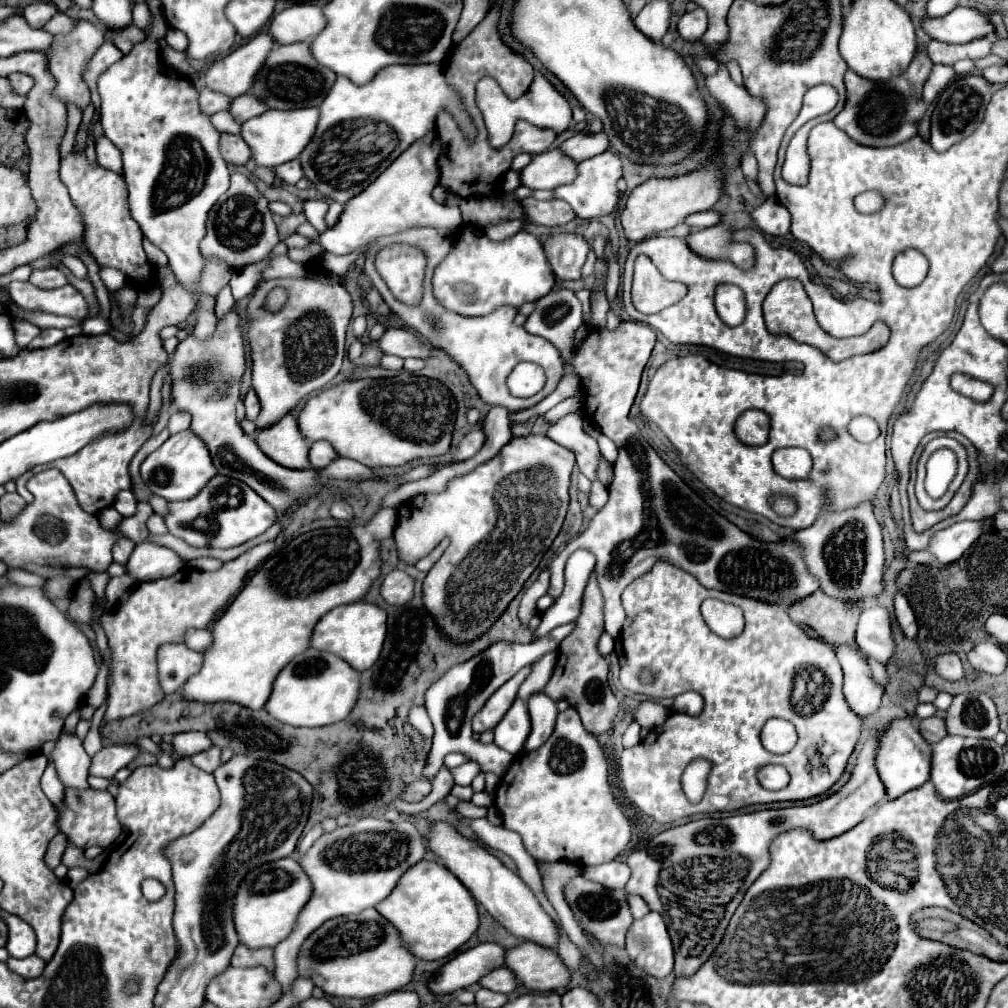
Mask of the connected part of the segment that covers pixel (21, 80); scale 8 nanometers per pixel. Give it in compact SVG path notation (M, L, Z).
M11 74L9 82L13 86L13 92L17 94L27 94L33 88L33 78L27 74Z

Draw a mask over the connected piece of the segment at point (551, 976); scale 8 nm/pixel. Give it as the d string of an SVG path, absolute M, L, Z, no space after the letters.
M533 942L507 950L505 966L517 974L523 986L539 992L567 988L573 974L557 952Z

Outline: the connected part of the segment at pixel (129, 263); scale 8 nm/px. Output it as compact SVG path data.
M71 150L67 158L61 158L61 180L71 192L73 204L83 214L85 224L85 246L93 254L93 258L101 266L113 266L127 274L129 280L133 280L139 288L149 286L155 280L155 268L147 262L147 256L143 252L141 244L141 228L135 226L135 220L131 220L127 212L127 200L125 200L125 182L123 178L103 168L101 164L91 164L85 156L85 150Z

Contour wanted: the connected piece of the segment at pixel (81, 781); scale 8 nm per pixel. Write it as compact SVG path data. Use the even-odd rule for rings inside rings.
M63 730L51 752L51 758L61 782L67 788L89 788L87 776L89 776L91 758L85 754L77 734Z

